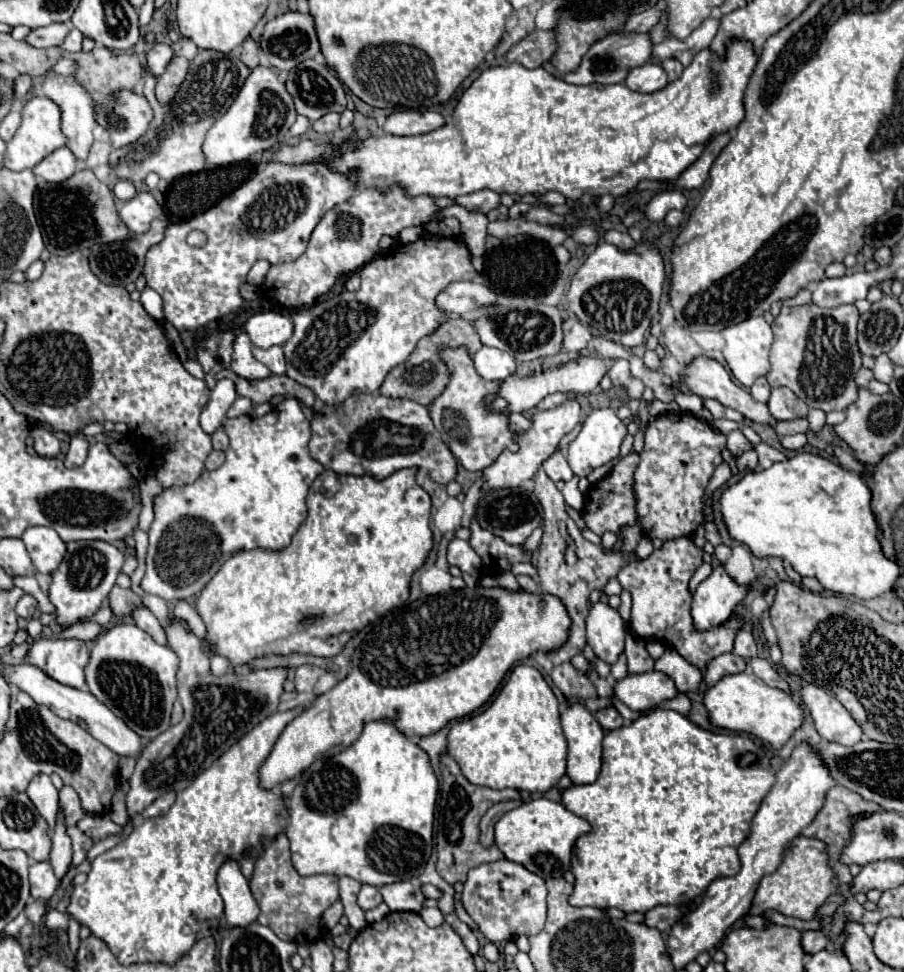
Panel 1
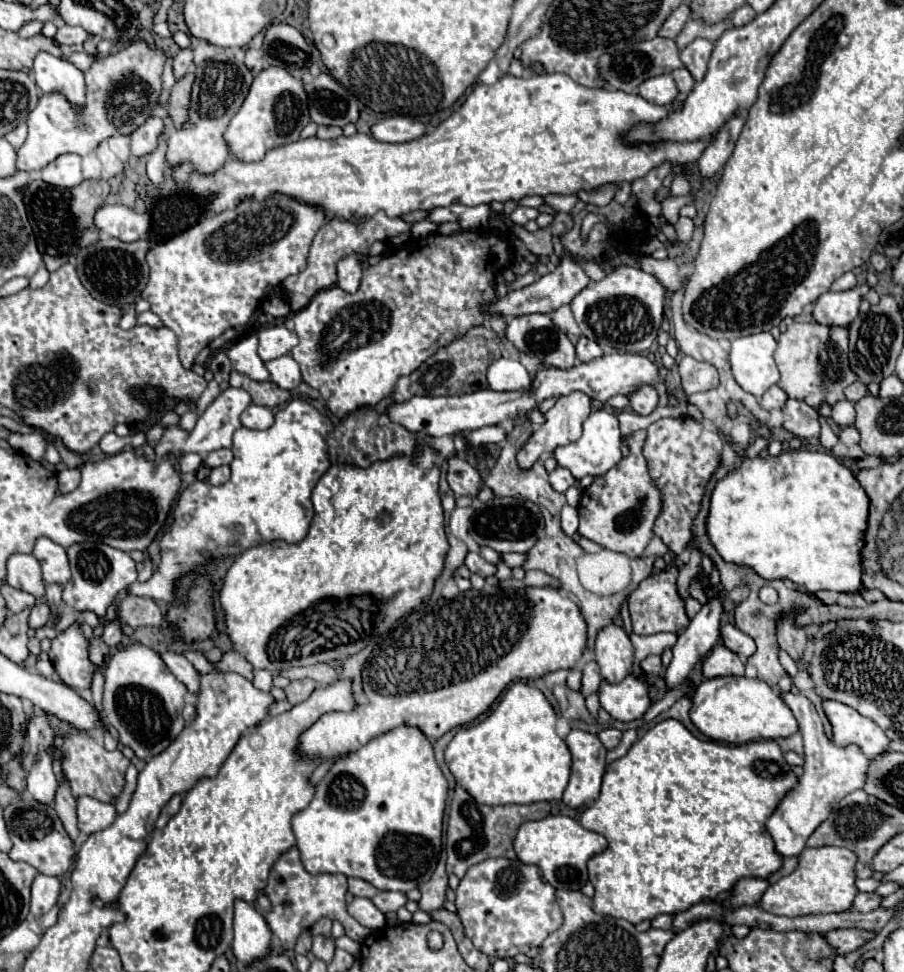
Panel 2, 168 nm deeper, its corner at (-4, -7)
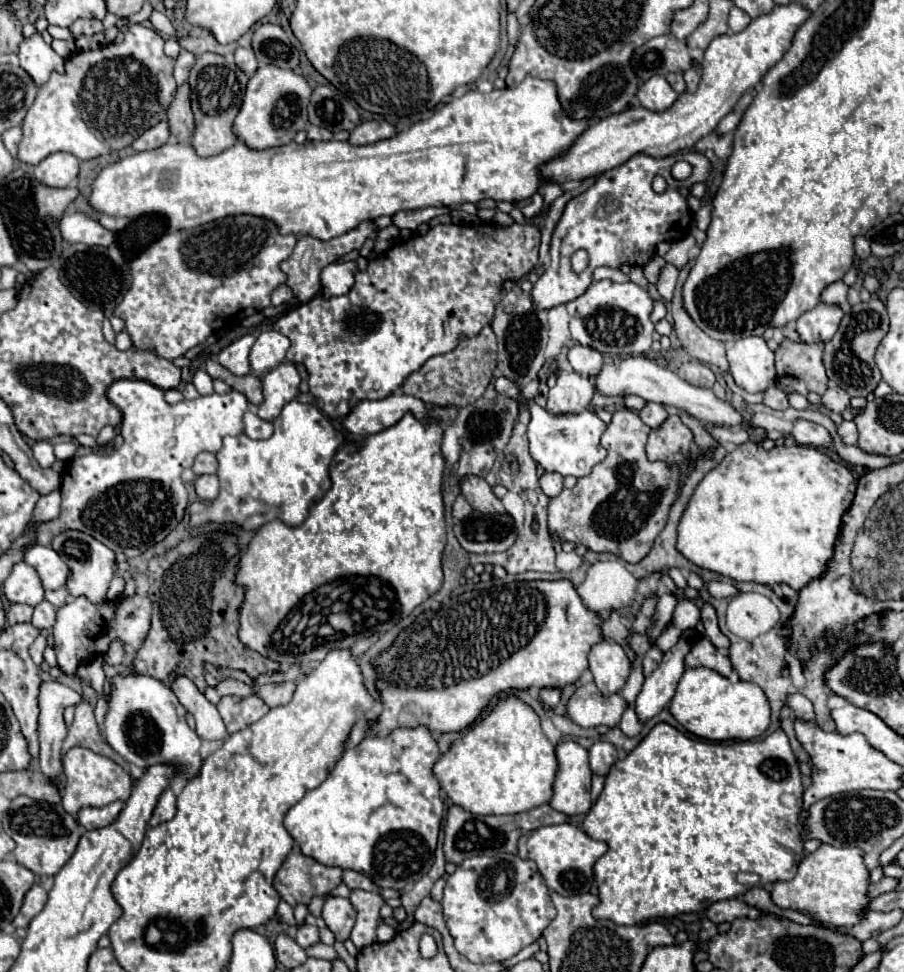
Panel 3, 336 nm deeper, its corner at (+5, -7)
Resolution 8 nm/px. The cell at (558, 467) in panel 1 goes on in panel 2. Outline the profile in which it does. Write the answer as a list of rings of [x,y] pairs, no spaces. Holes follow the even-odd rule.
[[[556,467],[552,473],[550,473],[550,485],[558,491],[558,493],[566,493],[568,487],[572,487],[576,483],[576,479],[572,477],[572,473],[568,469],[562,469],[562,467]]]

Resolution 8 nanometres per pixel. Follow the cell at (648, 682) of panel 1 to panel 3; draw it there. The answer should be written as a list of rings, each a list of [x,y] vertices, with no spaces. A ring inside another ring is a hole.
[[[593,681],[583,683],[567,703],[569,717],[573,717],[573,721],[581,727],[597,727],[597,725],[615,727],[619,725],[625,709],[627,701],[619,693],[605,697],[593,685]]]

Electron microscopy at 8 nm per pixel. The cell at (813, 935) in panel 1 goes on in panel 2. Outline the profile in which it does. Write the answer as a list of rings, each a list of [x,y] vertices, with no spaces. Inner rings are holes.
[[[834,929],[834,931],[826,933],[826,941],[840,955],[856,951],[858,947],[862,947],[866,941],[870,941],[874,937],[876,937],[876,931],[866,931],[866,929]]]

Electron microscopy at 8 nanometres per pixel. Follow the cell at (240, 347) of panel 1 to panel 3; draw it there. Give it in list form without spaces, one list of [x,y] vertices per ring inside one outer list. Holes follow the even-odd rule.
[[[243,335],[241,339],[233,341],[229,347],[225,347],[219,353],[219,363],[229,369],[233,375],[249,375],[251,367],[249,367],[249,349],[253,345],[255,337],[253,335]]]

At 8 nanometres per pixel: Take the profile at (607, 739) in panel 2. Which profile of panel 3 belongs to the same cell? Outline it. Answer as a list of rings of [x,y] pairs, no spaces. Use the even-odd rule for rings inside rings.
[[[595,741],[591,745],[591,749],[589,749],[589,763],[591,763],[593,773],[605,775],[615,761],[617,761],[617,751],[615,751],[613,743],[609,743],[609,741]]]

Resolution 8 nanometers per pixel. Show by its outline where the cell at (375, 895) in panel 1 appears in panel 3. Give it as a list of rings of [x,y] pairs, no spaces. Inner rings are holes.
[[[329,897],[323,905],[323,915],[321,915],[327,923],[327,927],[335,933],[337,941],[343,941],[349,937],[355,919],[357,919],[357,911],[351,905],[349,899],[345,897]]]

